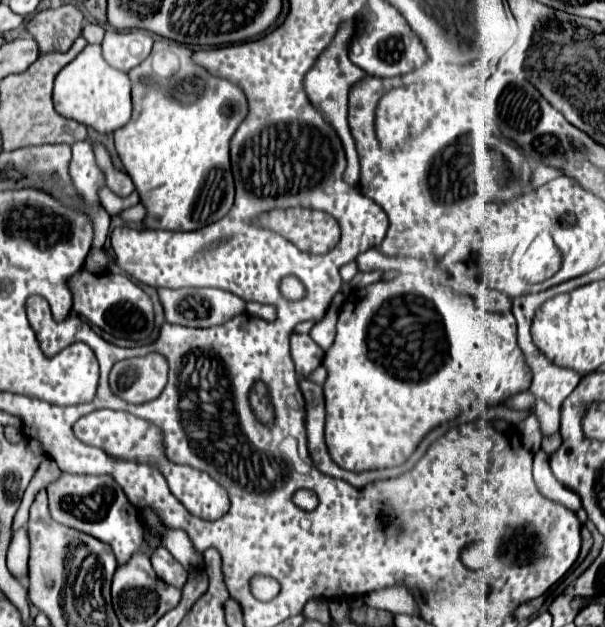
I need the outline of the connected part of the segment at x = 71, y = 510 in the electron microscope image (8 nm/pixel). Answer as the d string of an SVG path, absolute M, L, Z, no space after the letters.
M60 473L60 477L46 487L46 491L52 519L108 543L120 565L126 563L134 551L144 549L144 529L138 521L138 511L134 505L130 505L112 475Z

